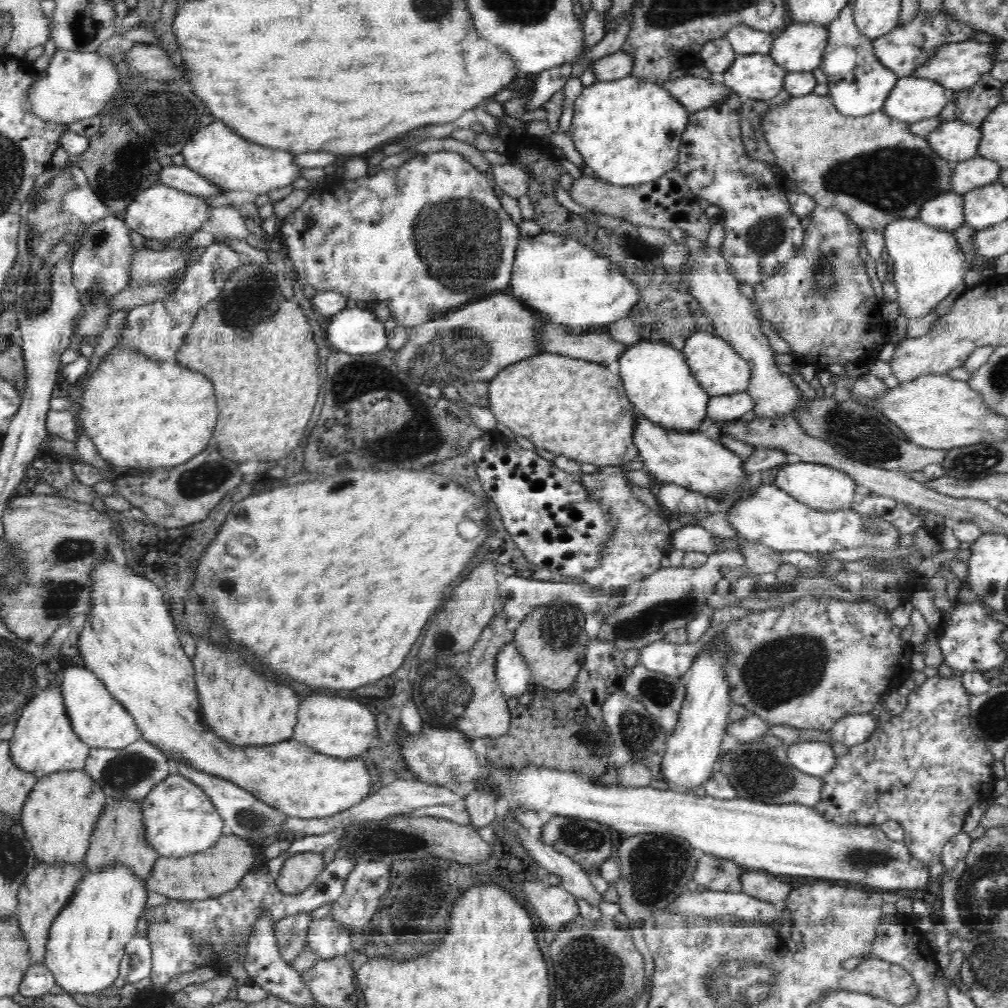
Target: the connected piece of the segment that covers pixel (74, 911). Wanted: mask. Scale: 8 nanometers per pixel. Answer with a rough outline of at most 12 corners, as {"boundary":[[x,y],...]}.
{"boundary":[[125,864],[89,872],[49,930],[68,994],[114,984],[148,898]]}

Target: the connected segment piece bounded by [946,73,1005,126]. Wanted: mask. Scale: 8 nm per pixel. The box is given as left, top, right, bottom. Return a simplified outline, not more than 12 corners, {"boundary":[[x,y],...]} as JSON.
{"boundary":[[986,73],[947,89],[954,118],[980,126],[1002,103],[1004,85]]}

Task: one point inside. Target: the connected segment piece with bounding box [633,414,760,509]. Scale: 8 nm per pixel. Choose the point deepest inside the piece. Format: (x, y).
(696, 460)

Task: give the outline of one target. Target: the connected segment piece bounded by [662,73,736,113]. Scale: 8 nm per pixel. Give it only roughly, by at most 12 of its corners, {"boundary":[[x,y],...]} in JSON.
{"boundary":[[685,73],[662,85],[690,113],[736,94],[723,75]]}

